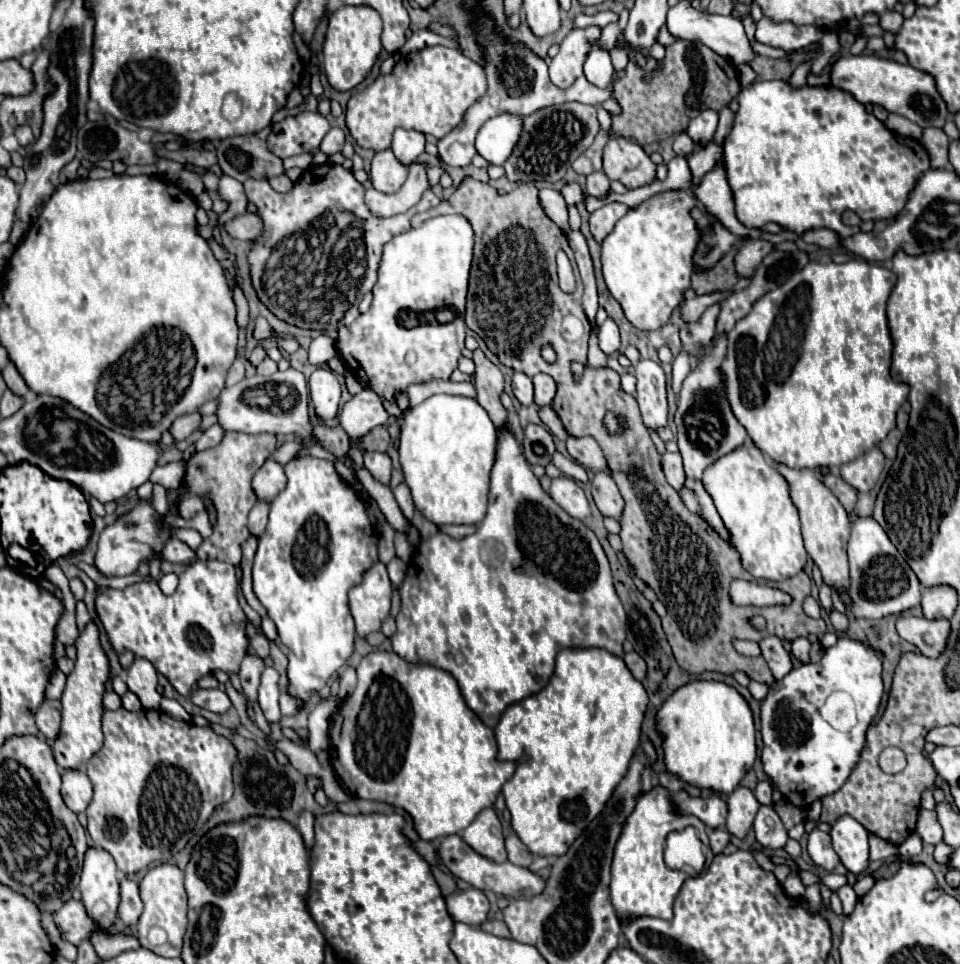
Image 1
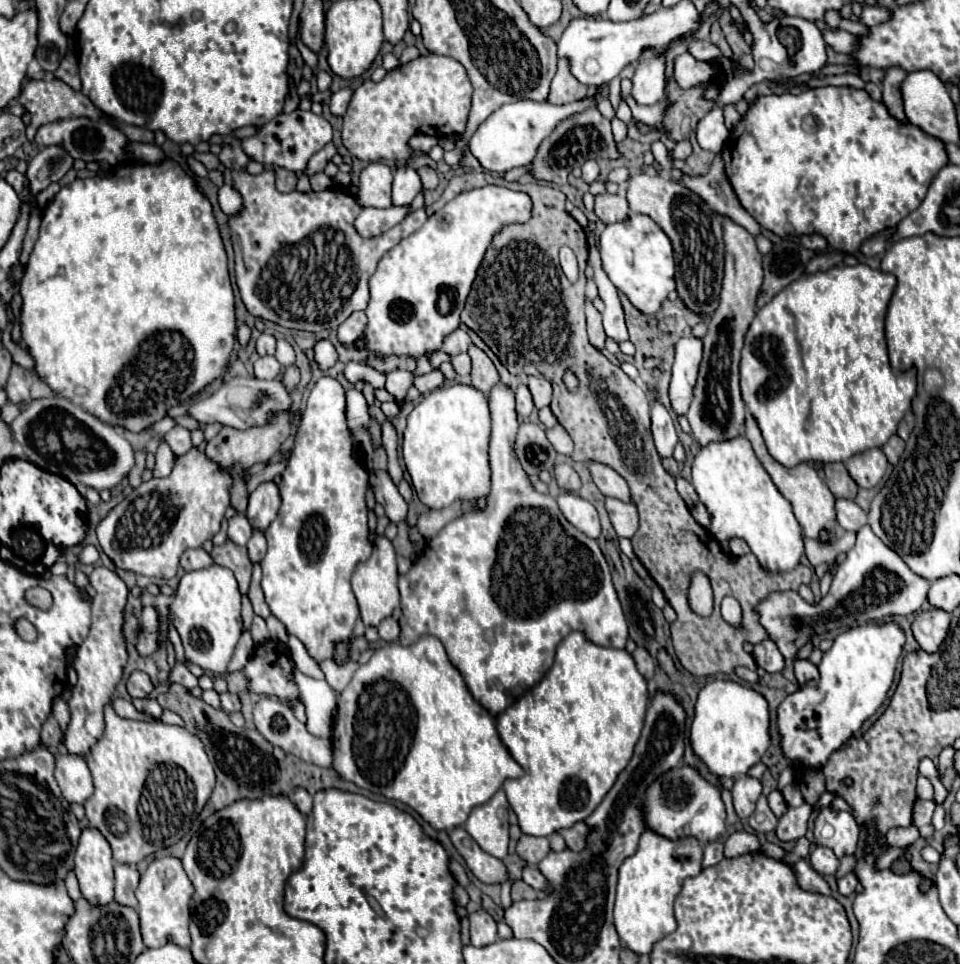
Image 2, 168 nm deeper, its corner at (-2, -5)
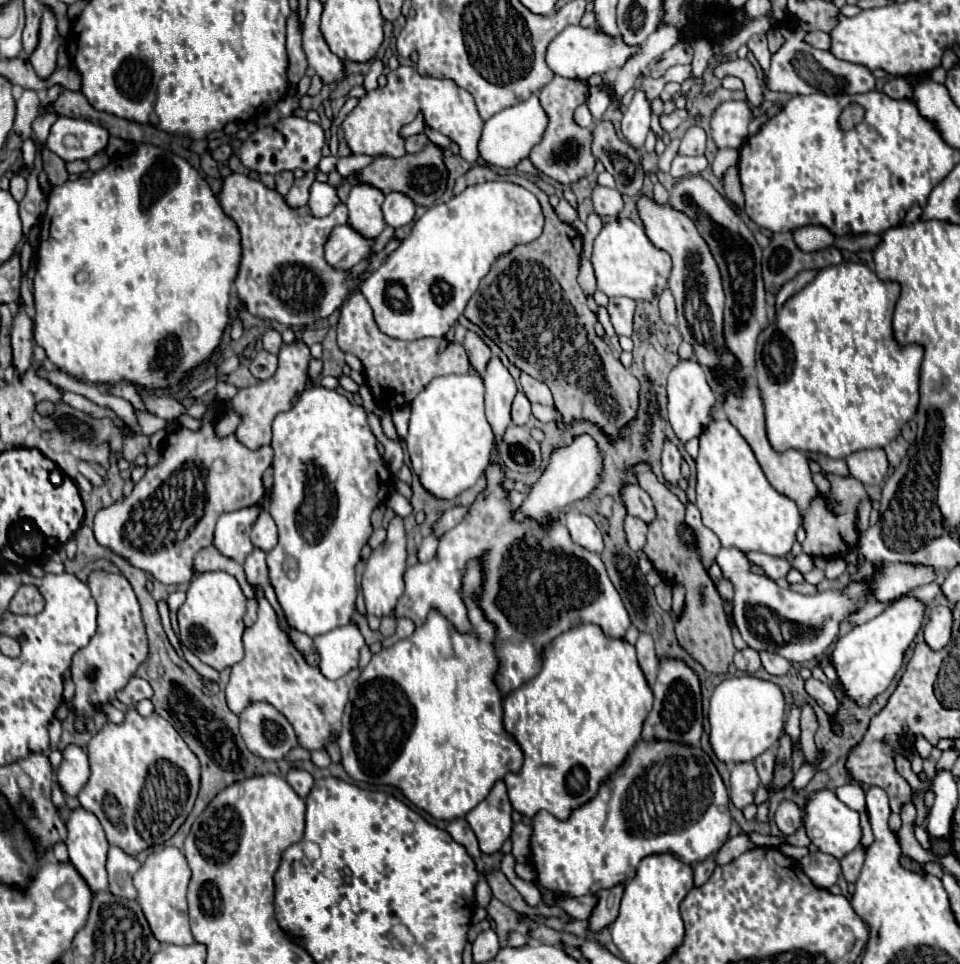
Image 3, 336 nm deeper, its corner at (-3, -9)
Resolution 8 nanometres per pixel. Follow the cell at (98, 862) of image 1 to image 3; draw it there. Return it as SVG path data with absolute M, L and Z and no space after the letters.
M86 809L72 811L66 821L68 837L66 847L70 853L70 863L84 877L92 893L100 893L108 889L106 877L106 855L108 841L104 837L104 829L100 821Z

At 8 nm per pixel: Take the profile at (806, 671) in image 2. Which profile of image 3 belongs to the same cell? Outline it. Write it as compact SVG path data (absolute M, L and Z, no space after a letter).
M810 677L810 679L806 679L806 693L808 693L810 697L814 697L816 703L818 703L826 713L834 713L834 711L836 711L838 699L836 699L836 695L834 695L834 691L832 691L832 687L830 687L828 683L822 683L822 681Z

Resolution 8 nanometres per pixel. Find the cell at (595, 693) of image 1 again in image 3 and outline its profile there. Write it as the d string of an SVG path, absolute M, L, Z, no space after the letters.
M592 623L558 635L544 649L542 671L514 689L504 701L504 729L524 753L522 771L504 777L512 807L528 819L534 819L540 811L548 811L556 819L566 821L572 809L596 797L600 785L624 765L628 753L640 739L644 719L652 709L652 699L652 691L636 661L634 645L624 639L604 637L602 629Z

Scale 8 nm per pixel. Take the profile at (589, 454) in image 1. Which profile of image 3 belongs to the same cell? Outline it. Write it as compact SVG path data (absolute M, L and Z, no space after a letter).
M624 485L624 493L620 493L620 497L624 497L624 507L628 509L630 515L640 517L642 521L652 521L654 519L654 505L650 495L640 489L638 485Z

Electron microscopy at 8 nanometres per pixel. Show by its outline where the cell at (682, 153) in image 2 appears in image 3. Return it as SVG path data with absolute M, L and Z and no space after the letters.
M690 127L682 137L678 147L678 155L704 155L706 149L706 133L702 127Z

